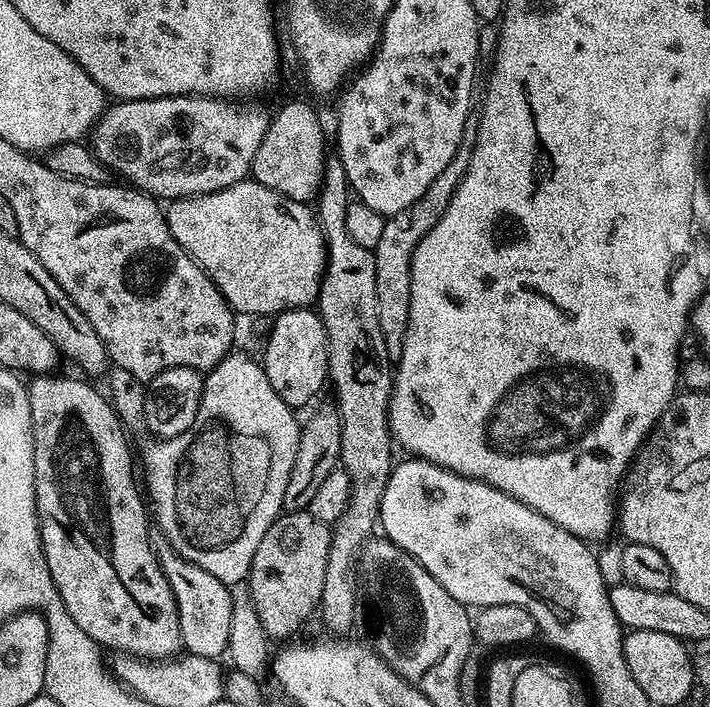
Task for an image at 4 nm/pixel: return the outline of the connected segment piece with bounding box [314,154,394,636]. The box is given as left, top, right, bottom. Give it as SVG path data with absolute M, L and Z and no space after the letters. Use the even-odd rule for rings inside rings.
M332 154L324 161L324 177L320 182L320 192L314 201L316 223L324 235L324 277L320 279L320 295L318 311L320 320L326 330L328 339L328 374L330 384L336 387L336 404L341 426L341 448L339 463L349 478L352 479L352 493L348 499L346 510L337 518L333 525L330 554L327 558L326 578L324 579L323 598L320 603L320 615L325 626L336 636L347 635L351 627L355 627L357 582L359 567L356 558L363 551L369 539L362 534L362 524L377 527L380 519L380 503L386 490L388 475L393 470L392 448L394 437L388 427L388 403L392 397L392 381L394 364L388 355L388 347L382 334L382 326L378 322L378 298L376 297L376 258L371 248L358 246L350 233L346 231L346 210L350 203L348 175L342 166L339 155Z

